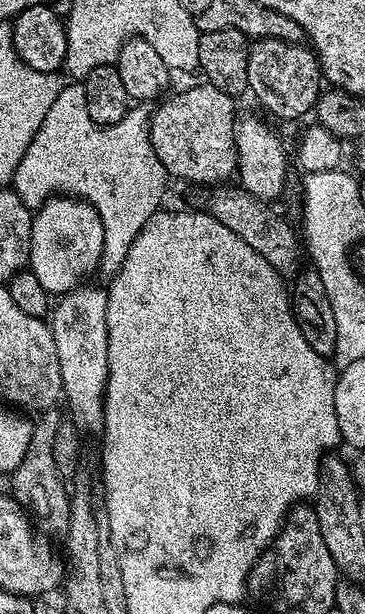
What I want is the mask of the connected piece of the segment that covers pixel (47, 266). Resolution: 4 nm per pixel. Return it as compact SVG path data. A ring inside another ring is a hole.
M55 194L33 213L32 236L30 238L30 259L28 271L36 274L36 279L51 297L61 298L74 288L80 288L91 279L90 275L99 271L104 250L104 226L100 216L91 204L69 194Z

